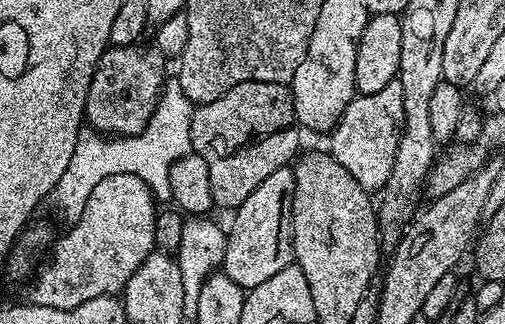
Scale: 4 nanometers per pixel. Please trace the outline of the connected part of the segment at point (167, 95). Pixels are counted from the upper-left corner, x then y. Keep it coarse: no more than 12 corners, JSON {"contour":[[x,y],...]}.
{"contour":[[165,81],[141,134],[81,129],[52,189],[77,222],[106,176],[138,176],[171,199],[170,172],[192,153],[194,104]]}

